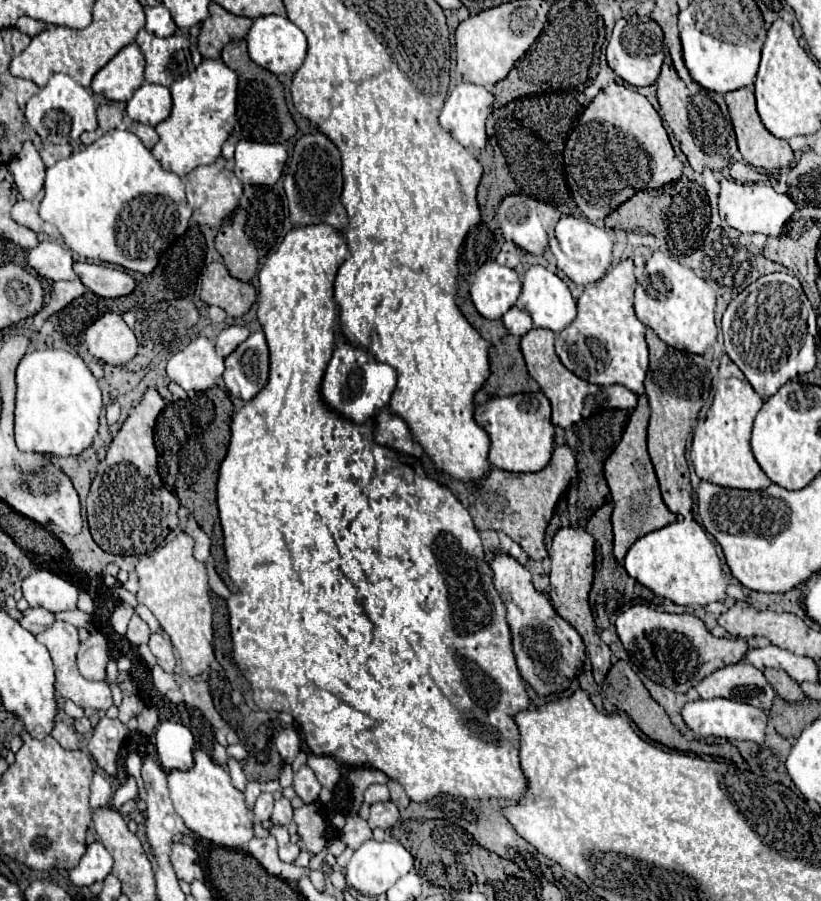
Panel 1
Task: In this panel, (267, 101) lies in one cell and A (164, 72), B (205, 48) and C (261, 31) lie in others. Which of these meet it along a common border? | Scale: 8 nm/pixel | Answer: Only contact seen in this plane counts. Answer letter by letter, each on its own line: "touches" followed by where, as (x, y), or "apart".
A: apart
B: touches (229, 42)
C: touches (255, 62)

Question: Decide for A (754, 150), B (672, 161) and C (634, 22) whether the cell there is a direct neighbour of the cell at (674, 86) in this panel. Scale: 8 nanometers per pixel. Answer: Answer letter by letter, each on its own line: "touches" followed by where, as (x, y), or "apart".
A: touches (735, 137)
B: touches (659, 115)
C: touches (660, 67)

